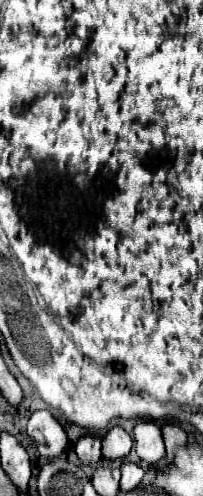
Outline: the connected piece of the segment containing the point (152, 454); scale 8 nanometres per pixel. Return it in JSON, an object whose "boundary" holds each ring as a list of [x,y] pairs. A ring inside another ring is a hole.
{"boundary":[[[144,422],[134,428],[134,450],[142,462],[154,466],[166,458],[164,438],[156,424]]]}

